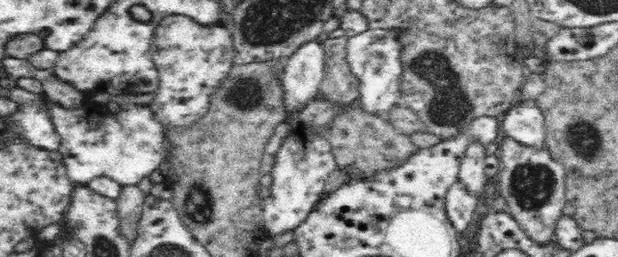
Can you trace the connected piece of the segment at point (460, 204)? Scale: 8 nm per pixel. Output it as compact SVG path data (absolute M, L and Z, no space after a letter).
M454 183L446 192L445 212L458 237L470 227L470 224L475 225L474 211L477 203L478 198L468 194L461 183Z

